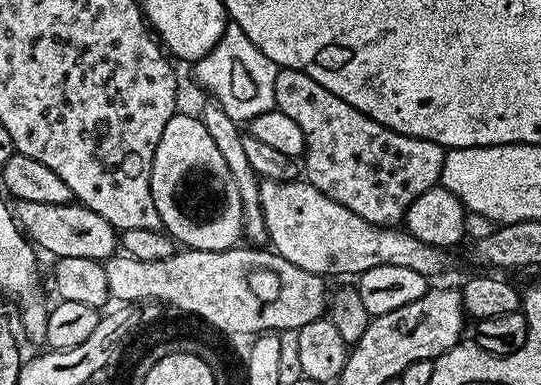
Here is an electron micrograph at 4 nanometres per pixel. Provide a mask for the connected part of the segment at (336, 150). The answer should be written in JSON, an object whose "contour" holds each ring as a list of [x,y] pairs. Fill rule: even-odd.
{"contour":[[[280,69],[274,79],[274,99],[276,108],[281,109],[298,127],[304,136],[304,156],[302,173],[307,182],[329,196],[335,203],[349,208],[354,215],[360,215],[371,224],[382,226],[399,226],[404,213],[426,190],[433,188],[440,180],[444,166],[445,148],[443,145],[427,141],[421,137],[411,137],[394,131],[350,107],[338,95],[326,91],[322,83],[314,83],[310,75],[297,69]]]}

